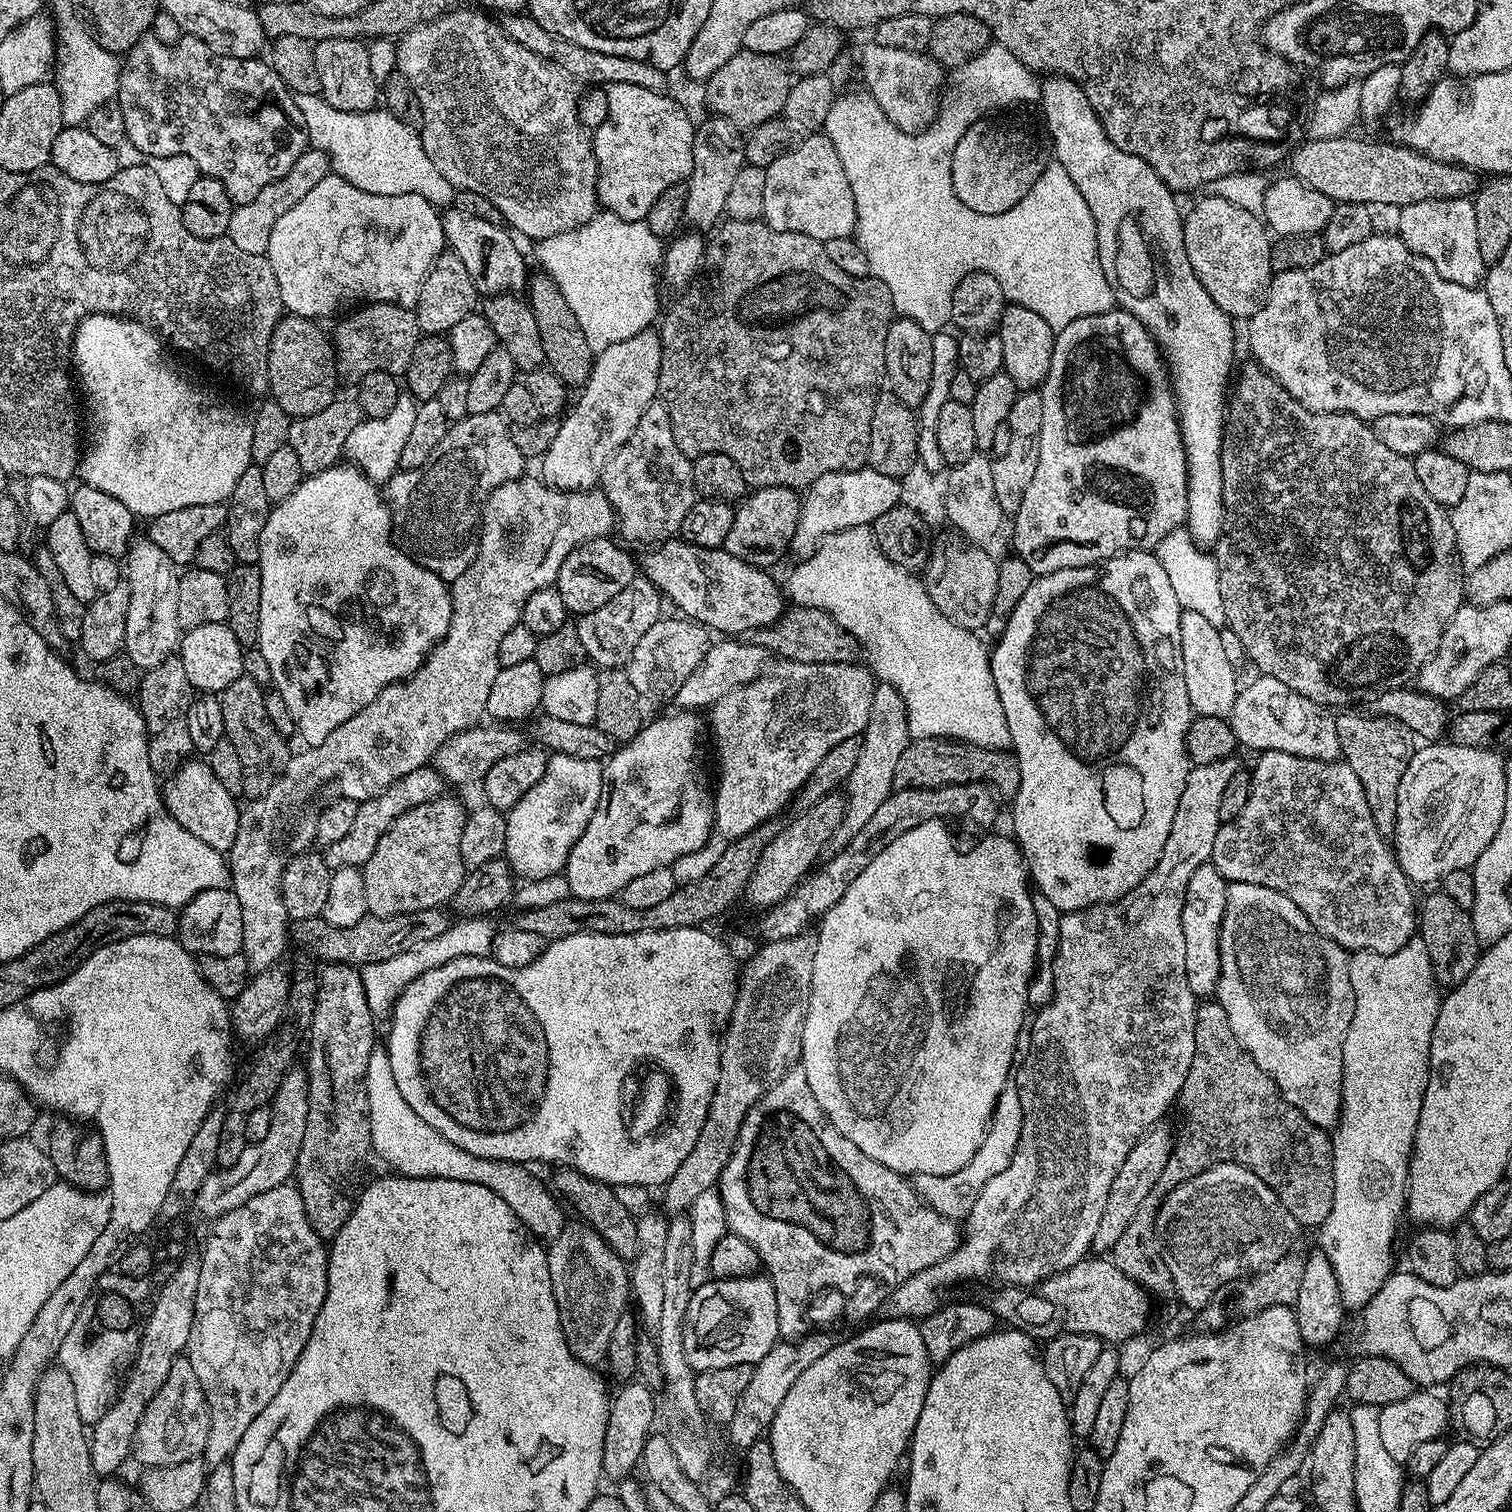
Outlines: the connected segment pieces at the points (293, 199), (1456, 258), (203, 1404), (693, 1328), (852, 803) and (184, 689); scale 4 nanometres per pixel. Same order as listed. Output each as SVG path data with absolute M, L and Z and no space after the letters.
M309 147L298 158L298 162L290 166L287 174L266 185L254 199L233 207L227 239L232 240L238 250L246 250L246 254L265 255L270 246L270 230L274 230L274 222L278 222L278 218L282 218L290 206L302 202L302 198L306 198L306 194L310 194L310 190L314 190L314 186L318 186L318 182L322 182L322 178L329 174L328 156L322 150Z
M1462 197L1438 198L1414 202L1399 209L1398 235L1411 252L1434 262L1434 270L1450 282L1475 288L1485 279L1486 265L1478 250L1478 222L1474 218L1474 203Z
M187 1358L176 1360L174 1366L170 1366L168 1380L162 1382L158 1394L150 1398L150 1406L146 1406L142 1422L138 1422L138 1430L132 1443L131 1459L137 1460L141 1466L149 1469L172 1467L188 1459L203 1457L210 1434L211 1417L206 1394L202 1390L202 1382L198 1382L194 1366L190 1366Z
M767 1275L740 1276L737 1280L712 1278L693 1291L684 1326L684 1349L697 1373L735 1364L755 1366L780 1339L778 1302Z
M883 682L876 684L870 706L870 718L866 722L860 742L858 763L854 766L854 774L850 774L846 785L846 799L844 801L844 817L834 830L830 848L833 853L841 852L849 842L870 822L871 816L892 795L894 789L894 769L898 767L898 758L902 758L902 750L910 743L908 735L908 711L904 699L898 694L896 688L891 688Z
M179 658L163 660L158 666L147 669L140 677L138 707L148 731L150 766L158 774L175 772L193 755L188 721L193 699L194 689L190 686L190 678L186 678L186 670L182 670Z

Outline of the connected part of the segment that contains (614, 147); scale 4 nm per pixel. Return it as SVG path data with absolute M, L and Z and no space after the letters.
M626 82L607 85L604 100L608 103L608 113L604 121L594 128L592 149L596 155L596 199L605 212L612 212L623 220L647 221L650 206L658 202L658 197L670 186L687 181L694 170L694 138L697 125L692 124L688 112L680 104L675 104L664 92L646 90L642 86L629 86Z

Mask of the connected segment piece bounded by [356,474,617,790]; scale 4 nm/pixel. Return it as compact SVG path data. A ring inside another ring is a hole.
M525 474L519 480L511 480L502 486L498 486L491 492L488 499L482 505L482 523L478 528L478 543L476 545L476 557L474 562L466 570L466 574L462 574L457 580L451 581L450 591L452 594L452 617L450 618L450 626L446 630L446 634L432 649L431 654L424 658L423 664L417 672L412 673L407 680L388 684L378 694L378 698L374 698L374 702L370 702L362 710L356 713L360 716L380 716L380 788L386 790L390 786L394 786L394 782L398 782L398 778L406 778L406 774L410 774L410 770L418 770L425 767L435 757L436 752L442 745L452 736L456 736L459 732L464 732L468 728L475 728L481 723L480 715L483 717L487 713L487 698L490 695L490 688L494 685L494 678L498 676L501 669L498 662L498 642L502 642L504 635L512 629L516 624L520 623L520 615L522 614L522 606L526 606L526 598L530 598L530 594L534 594L534 590L542 590L555 585L558 570L562 570L562 562L566 562L566 554L570 554L579 544L584 544L587 540L598 540L609 535L608 532L617 527L616 513L612 511L612 504L605 498L603 491L600 490L581 490L579 492L569 492L549 486L543 479L535 480L531 474Z

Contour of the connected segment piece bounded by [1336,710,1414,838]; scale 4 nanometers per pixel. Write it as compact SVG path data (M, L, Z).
M1344 710L1336 716L1336 729L1343 763L1354 770L1362 790L1366 794L1366 806L1370 806L1370 818L1378 826L1381 836L1393 835L1398 818L1398 786L1402 786L1402 774L1406 774L1414 751L1414 735L1401 721L1388 716Z

